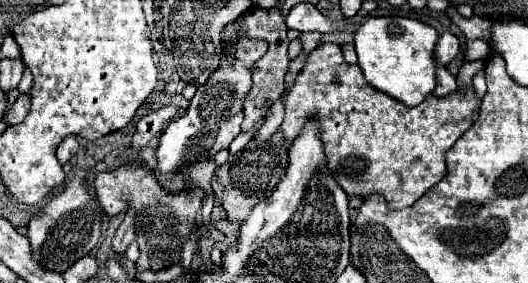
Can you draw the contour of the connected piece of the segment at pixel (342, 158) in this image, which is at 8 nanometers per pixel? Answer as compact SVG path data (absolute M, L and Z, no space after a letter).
M325 43L317 47L309 57L305 67L295 79L295 85L285 95L285 121L281 133L285 139L295 139L303 129L305 121L313 115L321 119L321 139L325 145L325 155L329 159L329 169L335 179L347 191L347 195L367 197L371 193L383 193L389 209L411 207L421 195L427 193L435 183L445 177L445 153L453 143L477 121L481 99L475 95L475 87L459 87L455 93L437 99L429 95L421 105L407 107L401 101L389 97L387 93L371 87L359 65L347 65L341 55L341 47L335 43Z

